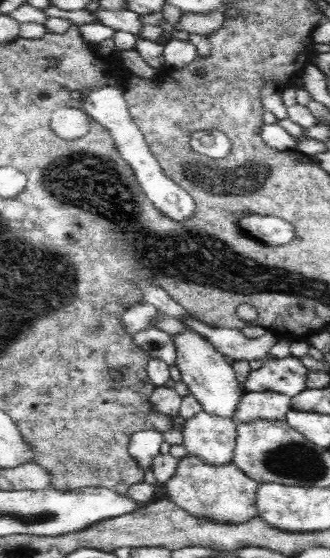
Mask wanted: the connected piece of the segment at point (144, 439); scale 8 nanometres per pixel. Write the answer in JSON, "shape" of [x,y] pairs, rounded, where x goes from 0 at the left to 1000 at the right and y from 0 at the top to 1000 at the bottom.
{"shape":[[[418,771],[397,780],[388,808],[409,828],[436,842],[436,862],[470,867],[476,855],[464,848],[464,824],[482,817],[482,801],[500,790],[488,774],[473,771]]]}

